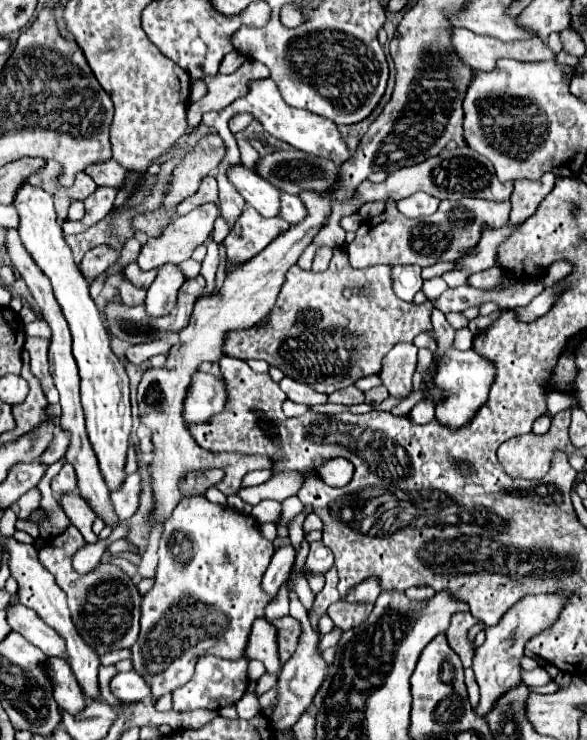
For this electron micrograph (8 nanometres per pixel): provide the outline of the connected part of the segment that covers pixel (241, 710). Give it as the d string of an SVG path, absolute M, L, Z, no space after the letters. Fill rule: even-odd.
M246 693L246 695L236 703L236 709L238 709L238 717L242 717L242 719L252 719L252 715L260 711L258 697L256 697L254 693Z

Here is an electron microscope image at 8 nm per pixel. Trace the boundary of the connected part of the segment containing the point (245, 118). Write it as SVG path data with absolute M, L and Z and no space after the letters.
M238 113L238 115L232 117L232 121L230 121L230 131L232 131L232 133L238 133L238 131L246 129L252 119L254 119L254 117L252 117L250 113Z

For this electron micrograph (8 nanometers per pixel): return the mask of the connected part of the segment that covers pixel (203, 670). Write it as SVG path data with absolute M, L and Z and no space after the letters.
M216 655L200 657L200 661L196 663L196 671L194 671L192 679L172 693L174 711L192 711L192 709L214 709L214 711L218 711L220 707L236 703L246 693L246 687L248 687L246 667L248 667L246 659L224 661L222 657L216 657Z

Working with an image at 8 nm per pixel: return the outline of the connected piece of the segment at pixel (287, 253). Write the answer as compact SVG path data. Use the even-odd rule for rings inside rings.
M300 193L302 203L308 209L308 217L292 225L288 233L282 233L276 237L264 251L258 253L258 257L248 259L246 263L234 267L226 273L224 285L214 297L200 297L196 301L190 323L186 329L180 331L180 341L172 347L168 361L164 367L148 367L142 375L142 381L138 385L138 409L140 419L146 427L152 429L152 443L154 443L154 461L152 461L152 487L156 497L156 521L168 519L182 499L182 493L178 489L180 481L186 473L198 471L198 469L210 469L220 467L226 471L226 477L222 483L218 483L218 489L226 495L234 495L236 489L240 489L242 477L248 471L256 469L272 469L272 461L268 457L248 457L240 453L208 453L206 449L200 449L188 429L184 427L182 409L184 409L184 397L192 379L192 373L198 369L200 363L212 361L218 363L224 355L222 347L226 341L226 335L232 331L254 327L268 311L274 307L274 301L280 293L280 287L284 283L284 273L296 263L300 253L310 245L310 241L316 237L316 233L322 227L322 221L330 215L330 199L316 195L316 193Z

